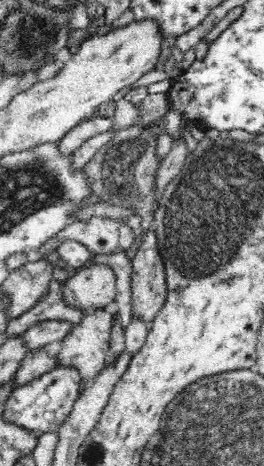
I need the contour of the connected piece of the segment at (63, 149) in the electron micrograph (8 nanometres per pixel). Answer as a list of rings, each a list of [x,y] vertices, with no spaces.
[[[95,115],[78,125],[75,125],[70,132],[58,142],[61,154],[71,156],[75,150],[89,138],[107,132],[113,126],[114,118],[103,118]]]

